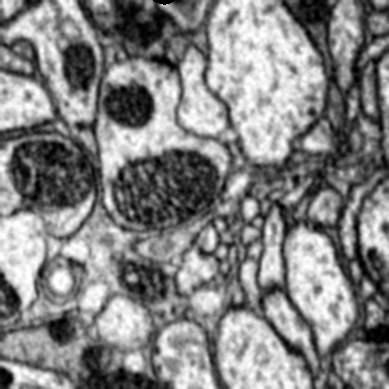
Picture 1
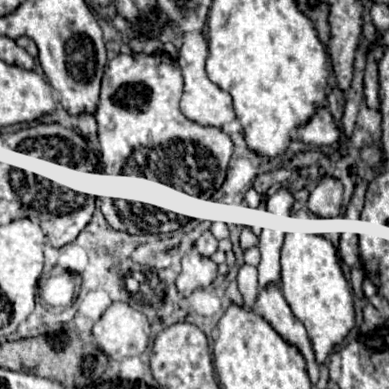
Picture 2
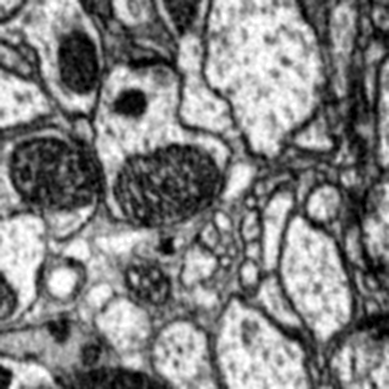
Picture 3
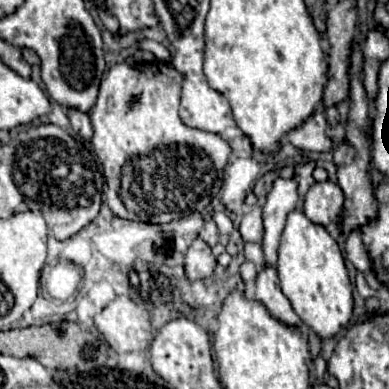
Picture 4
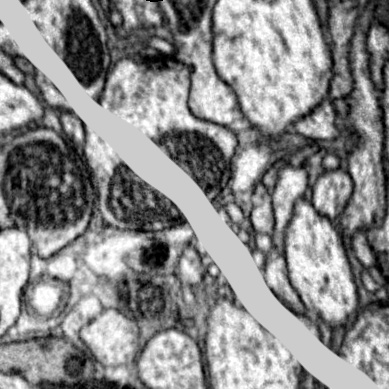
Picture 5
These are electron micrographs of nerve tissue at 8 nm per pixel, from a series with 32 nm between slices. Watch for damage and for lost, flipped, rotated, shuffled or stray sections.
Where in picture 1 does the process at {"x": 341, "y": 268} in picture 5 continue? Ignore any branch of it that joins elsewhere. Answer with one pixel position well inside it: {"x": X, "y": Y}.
{"x": 315, "y": 282}

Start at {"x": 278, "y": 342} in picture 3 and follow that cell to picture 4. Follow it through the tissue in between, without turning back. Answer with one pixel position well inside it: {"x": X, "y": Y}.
{"x": 265, "y": 364}

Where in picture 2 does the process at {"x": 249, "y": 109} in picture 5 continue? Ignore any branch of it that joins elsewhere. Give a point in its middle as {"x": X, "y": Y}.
{"x": 267, "y": 54}

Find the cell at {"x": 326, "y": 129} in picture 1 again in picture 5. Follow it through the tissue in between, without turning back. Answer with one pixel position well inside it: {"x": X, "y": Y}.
{"x": 319, "y": 126}

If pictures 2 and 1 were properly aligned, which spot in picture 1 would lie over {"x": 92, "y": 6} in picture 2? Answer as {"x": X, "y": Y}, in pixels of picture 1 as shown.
{"x": 90, "y": 12}

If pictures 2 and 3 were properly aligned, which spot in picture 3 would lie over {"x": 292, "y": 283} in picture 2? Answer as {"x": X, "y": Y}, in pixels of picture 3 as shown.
{"x": 293, "y": 279}

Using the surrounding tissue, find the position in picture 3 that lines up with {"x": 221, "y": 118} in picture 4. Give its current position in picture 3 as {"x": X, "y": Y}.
{"x": 221, "y": 118}

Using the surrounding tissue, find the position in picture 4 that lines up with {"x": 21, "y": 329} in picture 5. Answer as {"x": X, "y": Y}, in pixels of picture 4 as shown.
{"x": 37, "y": 313}

